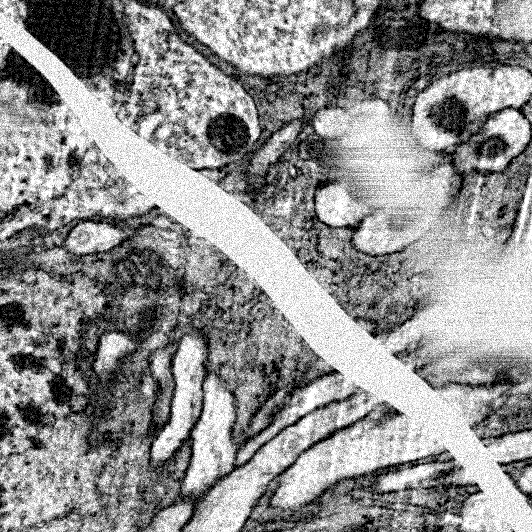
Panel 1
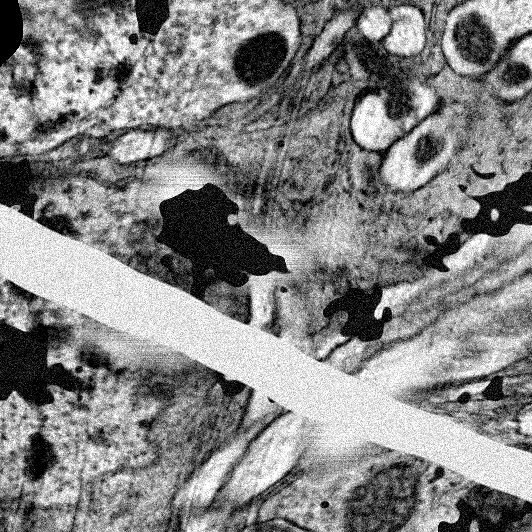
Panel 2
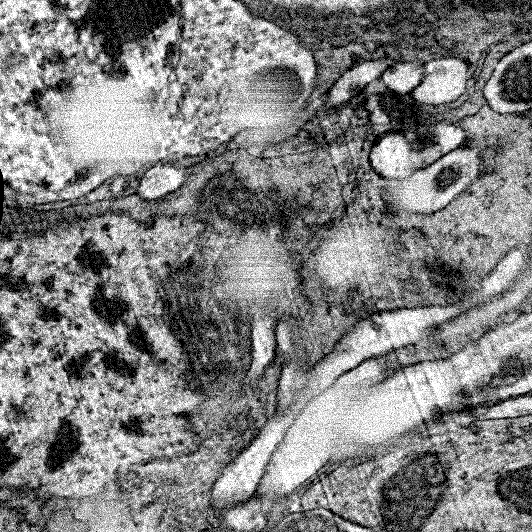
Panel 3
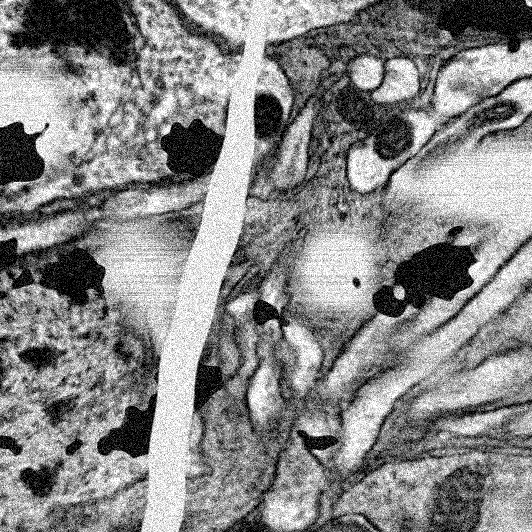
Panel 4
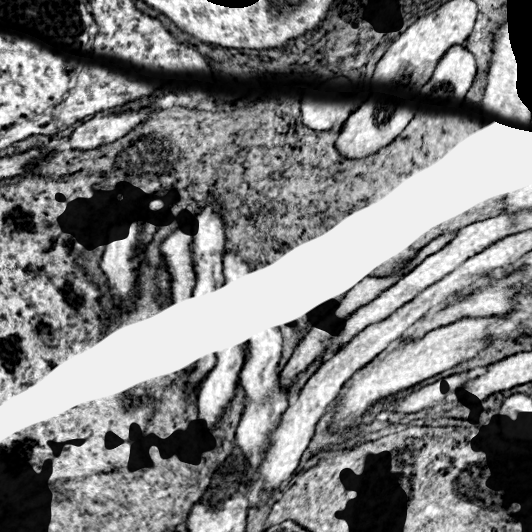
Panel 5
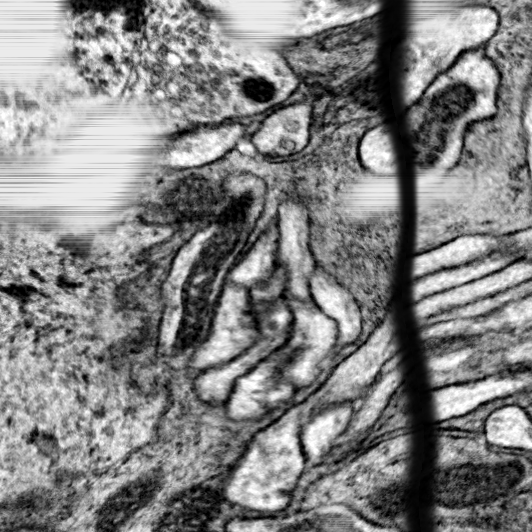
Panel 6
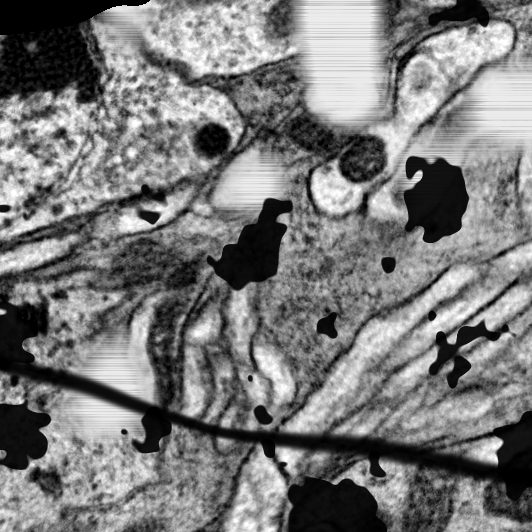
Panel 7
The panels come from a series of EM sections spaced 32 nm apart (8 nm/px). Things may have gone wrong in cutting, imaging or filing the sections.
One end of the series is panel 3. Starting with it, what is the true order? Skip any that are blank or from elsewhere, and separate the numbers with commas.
3, 2, 1, 5, 4, 7, 6

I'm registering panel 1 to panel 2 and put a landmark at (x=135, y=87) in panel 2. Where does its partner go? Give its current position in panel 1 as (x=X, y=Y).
(x=86, y=175)

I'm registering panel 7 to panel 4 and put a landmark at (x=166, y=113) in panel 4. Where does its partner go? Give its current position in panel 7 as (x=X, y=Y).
(x=131, y=138)

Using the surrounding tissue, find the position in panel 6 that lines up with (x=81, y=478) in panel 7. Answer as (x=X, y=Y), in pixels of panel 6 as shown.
(x=79, y=442)

